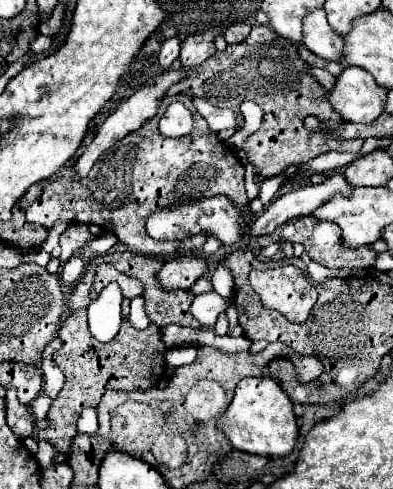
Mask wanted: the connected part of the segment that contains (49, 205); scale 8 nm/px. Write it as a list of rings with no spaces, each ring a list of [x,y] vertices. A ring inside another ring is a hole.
[[[168,96],[162,104],[170,104],[174,100],[184,100],[196,118],[194,130],[188,136],[174,140],[158,132],[158,120],[164,114],[164,106],[160,106],[160,112],[154,118],[146,120],[136,132],[130,132],[124,140],[118,142],[118,158],[104,156],[112,166],[112,180],[106,180],[104,184],[62,184],[60,178],[56,178],[52,184],[50,180],[42,196],[38,196],[38,200],[26,208],[26,220],[48,230],[56,222],[96,224],[102,230],[112,232],[122,244],[140,254],[166,256],[176,250],[176,244],[158,242],[146,232],[146,220],[154,212],[216,194],[228,196],[238,208],[246,206],[248,196],[244,190],[244,166],[238,156],[226,144],[222,146],[218,136],[208,128],[206,120],[196,112],[190,96]],[[114,168],[118,170],[116,178]]]

